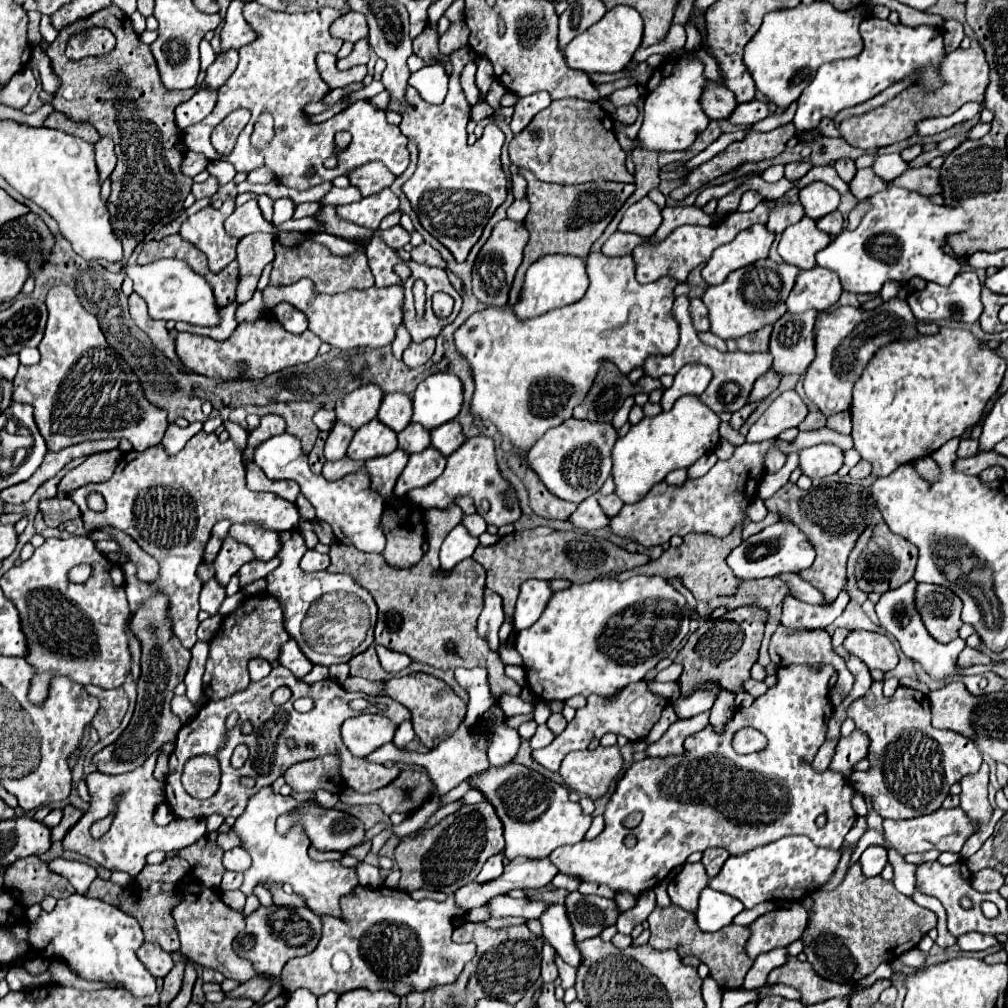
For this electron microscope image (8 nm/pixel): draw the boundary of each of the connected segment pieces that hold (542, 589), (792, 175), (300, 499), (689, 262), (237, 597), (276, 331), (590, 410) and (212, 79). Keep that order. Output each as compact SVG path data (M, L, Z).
M546 580L524 582L520 588L518 602L516 602L516 612L514 612L516 630L530 628L540 618L540 614L544 612L550 596L554 596L550 582L546 582Z
M792 162L784 168L784 178L788 178L790 182L798 182L810 168L812 168L810 162Z
M300 492L296 499L296 506L300 515L302 515L307 521L313 521L316 519L316 513L314 507L306 500L305 496Z
M766 202L764 204L758 204L752 212L732 212L726 216L724 222L716 224L716 226L680 226L676 228L664 242L658 242L658 244L640 244L634 248L634 260L636 260L636 280L640 284L646 284L646 282L656 282L658 278L662 276L672 276L674 280L678 282L684 282L686 276L690 274L692 268L696 268L698 264L706 262L710 258L710 254L734 240L734 236L754 224L766 224L768 220L768 206Z
M242 592L226 598L224 604L222 604L222 608L220 608L220 614L230 614L232 610L236 610L236 608L242 604L242 600L244 600L244 594L242 594Z
M264 316L254 324L238 324L234 334L226 342L182 332L176 336L176 354L190 372L202 376L216 380L260 380L270 372L280 372L288 366L314 360L320 344L320 338L310 330L306 330L304 334L290 334L272 316Z
M604 362L588 396L574 410L574 418L590 420L590 422L612 422L616 414L614 410L620 408L630 394L638 394L638 392L650 394L652 390L660 390L660 388L662 388L660 380L650 376L644 376L636 386L632 386L630 380L624 374L620 374L614 364Z
M228 50L228 52L222 52L216 56L216 60L212 62L212 66L206 70L206 84L210 90L214 88L220 88L234 72L238 64L238 50Z

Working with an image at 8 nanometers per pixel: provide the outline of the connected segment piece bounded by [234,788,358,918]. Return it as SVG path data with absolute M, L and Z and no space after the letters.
M262 788L258 794L248 800L246 812L236 820L234 830L244 842L244 848L252 856L252 866L244 872L242 892L250 894L256 884L290 884L294 894L302 896L306 906L324 916L336 916L342 918L340 910L340 898L346 894L352 894L358 886L358 876L354 868L344 868L340 862L316 862L308 856L308 836L300 828L300 824L294 824L288 834L276 832L276 820L282 814L296 812L300 808L300 802L292 796L280 796L274 794L272 788Z

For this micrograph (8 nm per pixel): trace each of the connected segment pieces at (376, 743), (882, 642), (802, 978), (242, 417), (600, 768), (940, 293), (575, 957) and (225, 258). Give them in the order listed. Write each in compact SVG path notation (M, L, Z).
M362 714L344 722L342 738L354 756L366 758L386 742L392 742L396 730L398 726L392 724L392 720L386 716Z
M854 630L844 640L844 648L858 656L870 670L878 668L882 672L890 672L898 664L898 654L892 642L876 632Z
M790 958L788 964L774 968L766 980L766 984L788 984L802 992L804 1004L818 1004L836 996L846 996L854 990L854 986L846 984L834 984L824 978L820 978L808 962L800 962L798 958Z
M280 402L280 404L268 404L268 406L249 405L232 410L229 420L248 431L246 420L248 415L255 414L262 417L264 414L278 414L286 420L286 432L298 436L302 440L304 452L310 452L318 436L318 428L314 426L312 416L320 408L322 406L316 402Z
M618 746L596 750L570 752L560 766L560 776L570 790L586 794L590 800L598 800L618 778L622 770L622 754Z
M962 272L954 278L950 286L938 286L938 284L928 284L926 290L908 296L908 304L916 316L916 320L924 322L934 322L934 320L956 320L956 322L966 322L974 324L978 322L982 314L982 302L980 302L980 290L982 284L974 272Z
M564 904L550 906L548 912L542 914L540 922L544 926L544 940L548 940L556 948L558 956L566 964L578 968L580 966L580 950L574 940L574 928L568 920L566 906Z
M228 198L220 208L208 206L188 216L180 226L180 236L206 254L212 272L220 272L236 258L238 240L228 236L222 226L234 208L234 198Z

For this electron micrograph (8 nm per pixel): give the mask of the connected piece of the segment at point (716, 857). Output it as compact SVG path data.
M708 848L708 850L704 850L702 864L704 864L704 868L706 868L706 874L708 874L710 878L714 878L714 876L720 872L720 868L722 868L722 864L726 862L728 856L730 856L730 854L728 854L728 850L724 850L724 848Z

